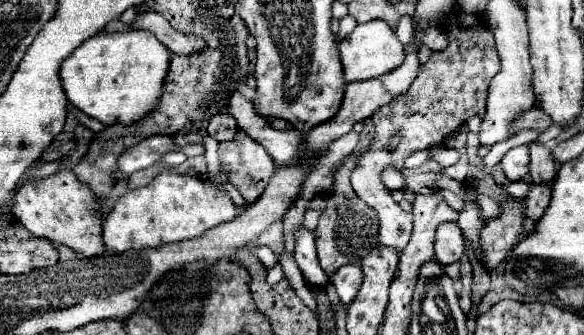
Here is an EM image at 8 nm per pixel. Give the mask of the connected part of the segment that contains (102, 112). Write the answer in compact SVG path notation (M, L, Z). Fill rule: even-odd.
M116 31L100 33L86 39L74 53L64 59L60 69L62 89L68 101L82 113L104 125L134 123L150 113L160 99L170 51L150 31Z

